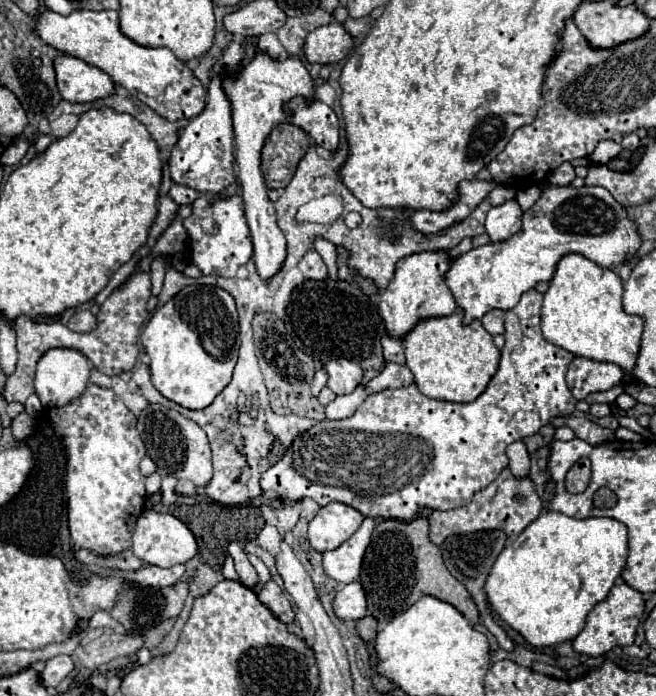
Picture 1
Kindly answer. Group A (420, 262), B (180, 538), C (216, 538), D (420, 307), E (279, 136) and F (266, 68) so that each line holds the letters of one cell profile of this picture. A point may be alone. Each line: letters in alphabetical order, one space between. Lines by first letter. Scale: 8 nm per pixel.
A D
B
C
E
F

